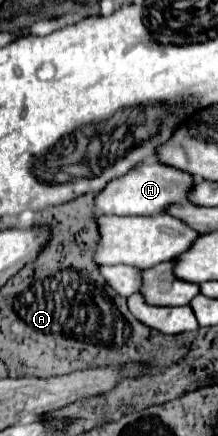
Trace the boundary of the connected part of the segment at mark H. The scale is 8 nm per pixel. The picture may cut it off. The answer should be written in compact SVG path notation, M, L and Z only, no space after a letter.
M145 162L141 166L131 168L121 178L111 180L95 198L95 208L99 214L137 214L137 216L149 216L163 212L167 204L179 202L181 196L187 198L189 190L193 188L193 178L187 172L181 172L177 168L159 164L159 162Z

